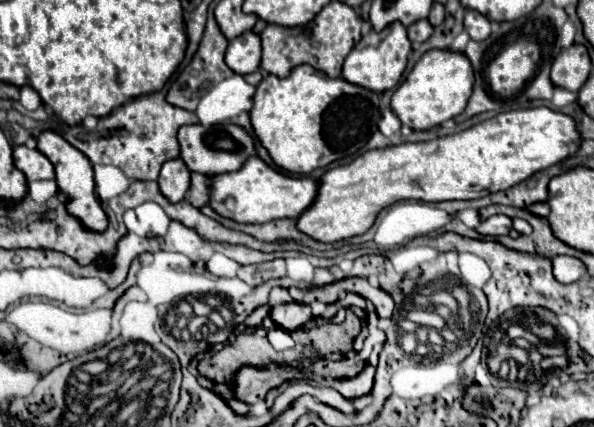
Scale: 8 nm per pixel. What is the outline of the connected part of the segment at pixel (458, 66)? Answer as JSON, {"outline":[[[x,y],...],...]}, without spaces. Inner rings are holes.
{"outline":[[[428,50],[406,76],[406,80],[396,88],[392,96],[392,110],[398,114],[400,122],[412,130],[430,130],[442,122],[458,116],[472,94],[474,72],[470,60],[462,52],[454,50]]]}

